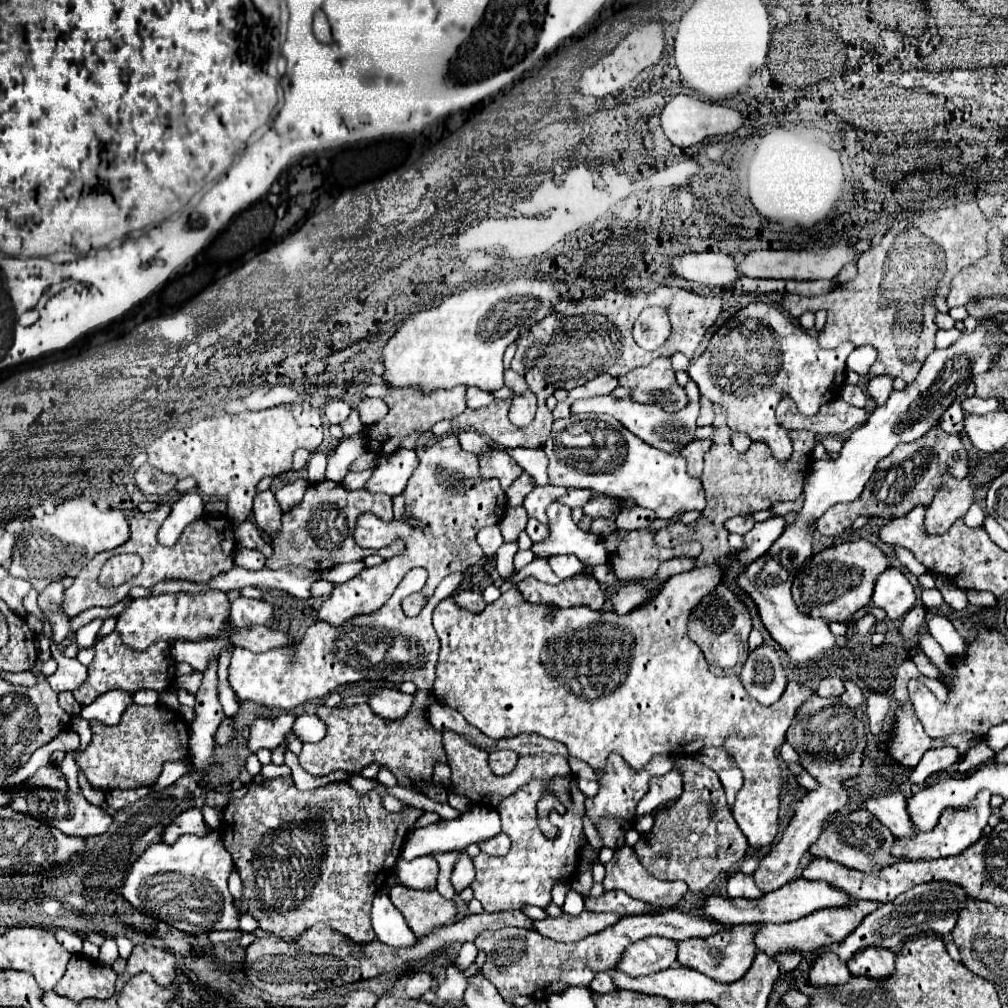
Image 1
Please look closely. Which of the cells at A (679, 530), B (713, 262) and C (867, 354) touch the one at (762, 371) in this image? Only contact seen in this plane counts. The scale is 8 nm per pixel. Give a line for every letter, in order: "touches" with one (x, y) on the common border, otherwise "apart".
A: touches (772, 450)
B: apart
C: touches (848, 356)

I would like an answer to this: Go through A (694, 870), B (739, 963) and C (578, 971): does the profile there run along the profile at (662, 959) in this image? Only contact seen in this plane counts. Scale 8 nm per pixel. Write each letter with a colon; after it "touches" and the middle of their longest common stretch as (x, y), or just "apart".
A: apart
B: touches (677, 954)
C: touches (640, 940)

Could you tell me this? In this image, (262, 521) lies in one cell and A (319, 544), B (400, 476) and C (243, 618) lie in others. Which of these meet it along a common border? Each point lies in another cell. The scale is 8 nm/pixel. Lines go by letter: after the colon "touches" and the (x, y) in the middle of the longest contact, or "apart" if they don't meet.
A: touches (280, 526)
B: apart
C: apart

